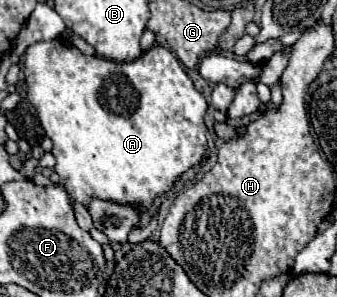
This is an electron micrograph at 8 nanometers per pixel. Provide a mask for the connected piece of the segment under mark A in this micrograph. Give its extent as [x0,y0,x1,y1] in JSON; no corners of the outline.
[23,36,207,208]

